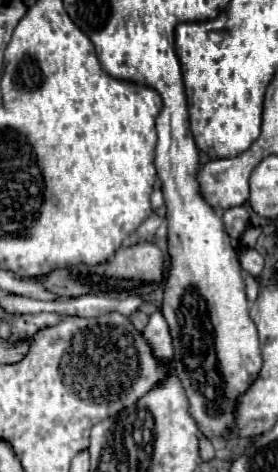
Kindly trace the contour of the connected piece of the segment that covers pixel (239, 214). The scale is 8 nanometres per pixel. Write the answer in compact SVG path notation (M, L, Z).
M230 207L222 213L222 219L224 219L224 227L228 231L230 237L240 237L244 233L244 229L250 225L250 217L248 217L248 211L246 207Z

